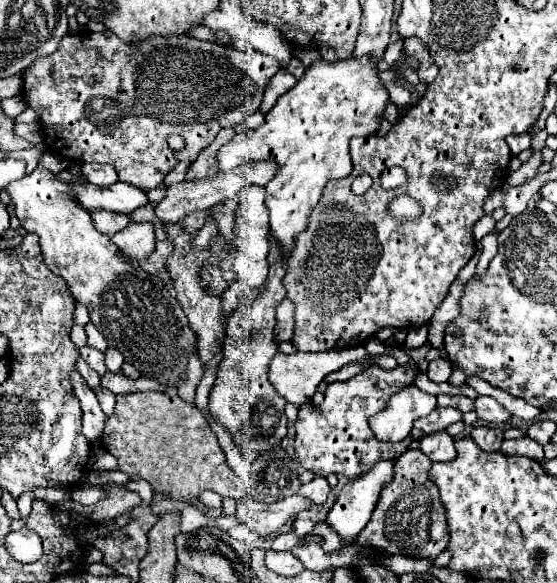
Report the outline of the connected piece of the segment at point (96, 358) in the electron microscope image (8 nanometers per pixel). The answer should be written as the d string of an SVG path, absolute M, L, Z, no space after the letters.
M83 346L81 350L79 350L79 354L87 360L87 364L99 374L99 376L103 376L105 374L105 364L103 364L103 354L101 352L97 352L97 350L93 350L93 348L87 348L87 346Z

